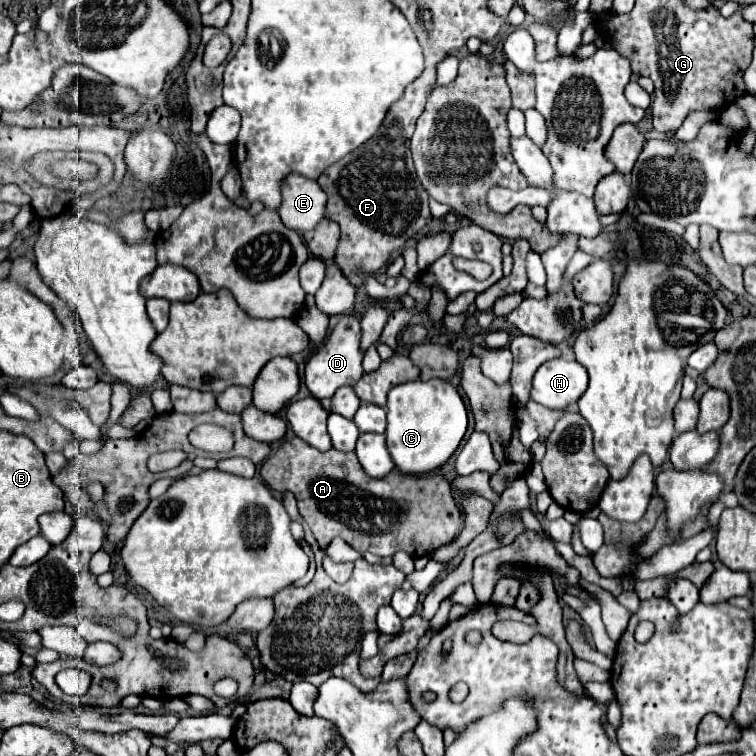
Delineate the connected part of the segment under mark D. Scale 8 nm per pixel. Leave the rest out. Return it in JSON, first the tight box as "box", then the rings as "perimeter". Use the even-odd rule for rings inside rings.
{"box":[305,317,363,399],"perimeter":[[[343,317],[337,323],[337,327],[331,331],[331,335],[327,337],[325,345],[307,361],[307,365],[305,365],[305,385],[315,399],[331,397],[339,387],[355,385],[361,379],[361,375],[363,375],[363,367],[361,367],[363,355],[359,351],[359,339],[361,339],[359,321],[355,317]]]}

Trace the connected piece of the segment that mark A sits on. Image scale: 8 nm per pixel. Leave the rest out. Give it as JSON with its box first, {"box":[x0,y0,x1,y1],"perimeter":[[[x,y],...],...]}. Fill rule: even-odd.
{"box":[261,437,463,557],"perimeter":[[[299,437],[283,439],[279,449],[263,461],[261,477],[271,489],[291,491],[297,497],[299,513],[311,527],[321,551],[341,531],[353,531],[353,535],[361,535],[357,543],[349,543],[353,549],[371,551],[379,557],[391,557],[397,551],[423,557],[453,541],[463,527],[461,511],[443,475],[415,477],[391,471],[383,479],[373,479],[361,469],[355,453],[341,453],[337,449],[321,453]]]}

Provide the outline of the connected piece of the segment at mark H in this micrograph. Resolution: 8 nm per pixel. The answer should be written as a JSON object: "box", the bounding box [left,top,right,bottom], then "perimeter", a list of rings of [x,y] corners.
{"box":[531,357,587,409],"perimeter":[[[557,357],[537,369],[531,387],[531,399],[549,409],[565,409],[571,403],[577,403],[585,389],[587,371],[577,361],[565,361],[563,357]]]}

